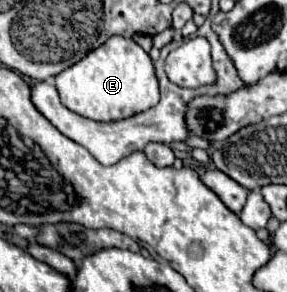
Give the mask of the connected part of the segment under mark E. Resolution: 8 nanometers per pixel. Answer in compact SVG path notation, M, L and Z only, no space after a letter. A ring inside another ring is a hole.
M119 35L111 37L107 43L87 53L81 61L61 71L55 77L55 87L61 103L67 109L99 123L133 117L159 101L159 85L153 71L153 61L133 39L123 39Z

